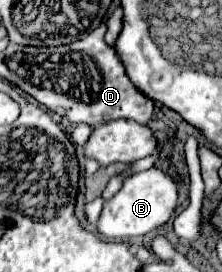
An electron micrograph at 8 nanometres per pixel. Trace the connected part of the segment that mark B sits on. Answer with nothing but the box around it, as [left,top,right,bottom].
[97,167,179,239]

